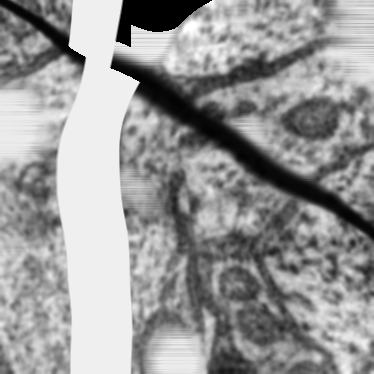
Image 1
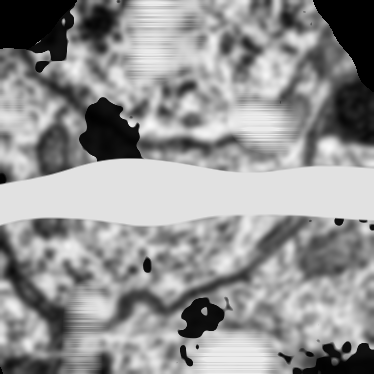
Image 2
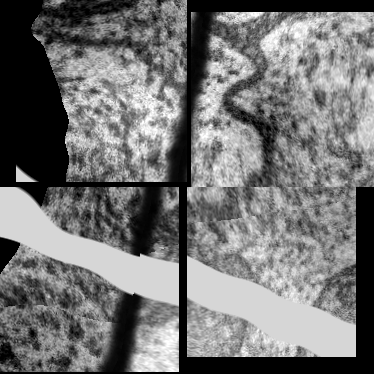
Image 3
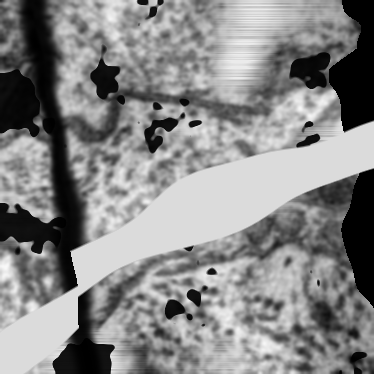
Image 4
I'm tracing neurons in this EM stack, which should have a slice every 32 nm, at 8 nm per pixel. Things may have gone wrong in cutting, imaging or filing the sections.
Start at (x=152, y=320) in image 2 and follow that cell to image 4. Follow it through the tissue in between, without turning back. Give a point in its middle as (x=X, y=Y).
(x=88, y=26)

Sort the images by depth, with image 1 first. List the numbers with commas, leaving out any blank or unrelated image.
1, 3, 4, 2

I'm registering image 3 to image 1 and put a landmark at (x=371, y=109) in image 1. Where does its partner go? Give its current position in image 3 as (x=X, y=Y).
(x=153, y=27)

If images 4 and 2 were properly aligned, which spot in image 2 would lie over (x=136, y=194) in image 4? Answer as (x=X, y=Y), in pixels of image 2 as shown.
(x=142, y=237)

